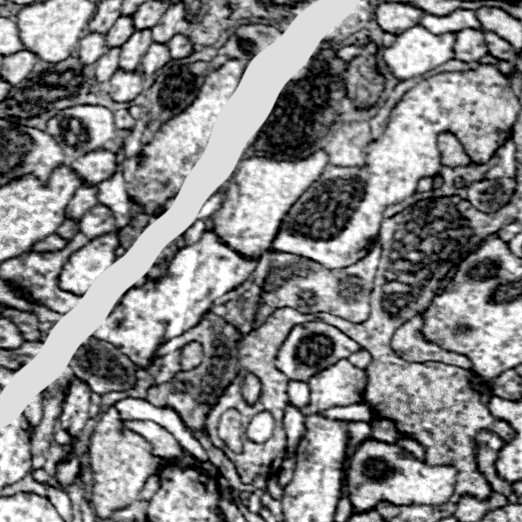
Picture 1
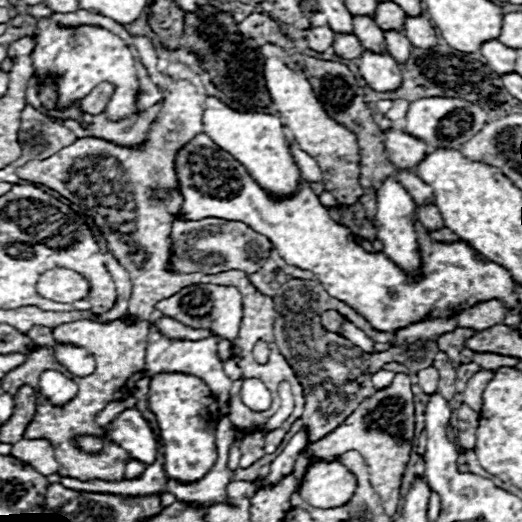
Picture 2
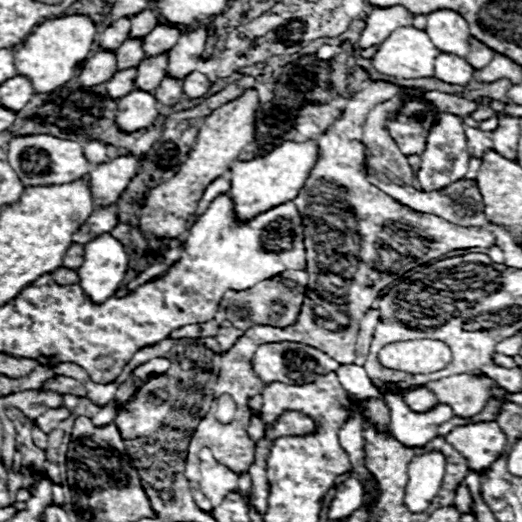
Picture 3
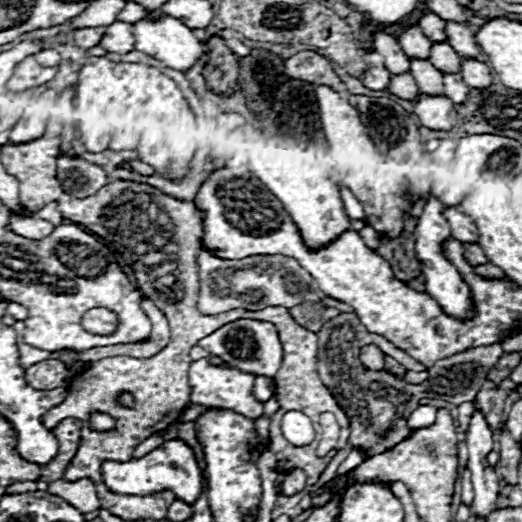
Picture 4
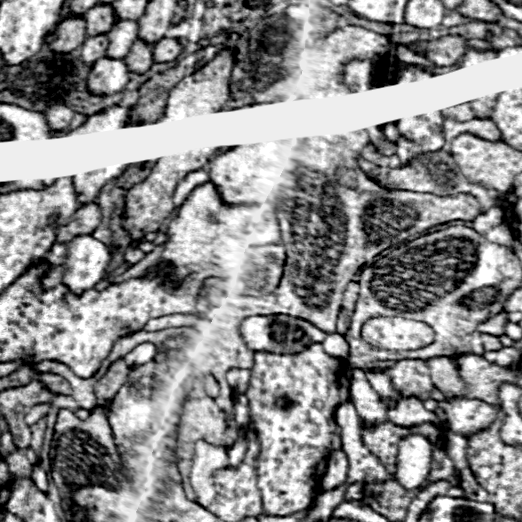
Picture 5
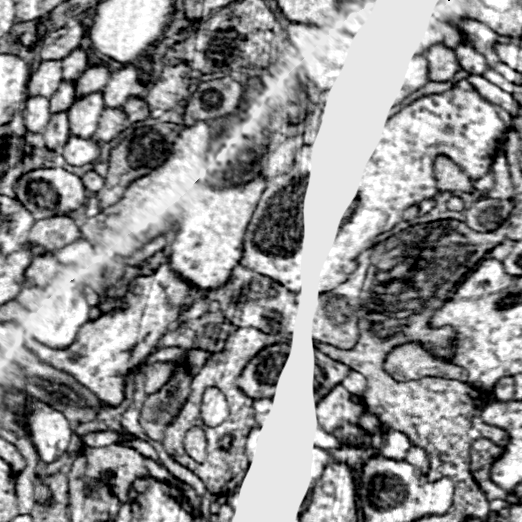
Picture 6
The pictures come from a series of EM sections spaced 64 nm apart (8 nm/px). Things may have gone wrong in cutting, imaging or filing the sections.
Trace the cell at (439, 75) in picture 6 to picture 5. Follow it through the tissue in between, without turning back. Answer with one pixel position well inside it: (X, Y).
(426, 11)

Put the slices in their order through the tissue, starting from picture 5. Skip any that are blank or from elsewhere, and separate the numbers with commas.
5, 3, 2, 4, 1, 6

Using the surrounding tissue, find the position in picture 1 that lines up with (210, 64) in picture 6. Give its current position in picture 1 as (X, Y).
(256, 12)

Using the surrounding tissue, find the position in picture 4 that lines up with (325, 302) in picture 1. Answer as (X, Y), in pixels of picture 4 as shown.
(237, 300)

